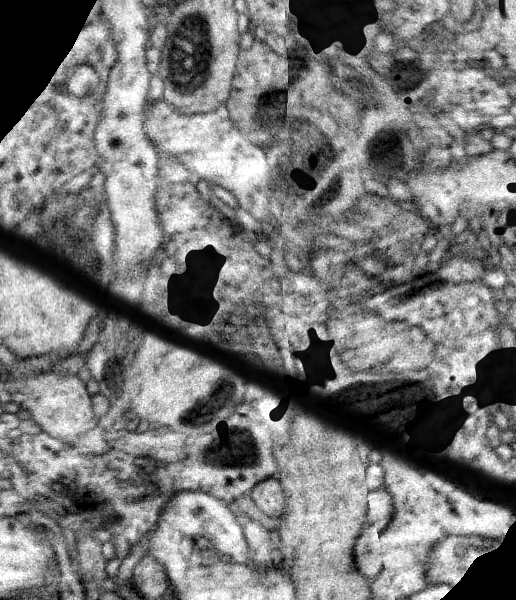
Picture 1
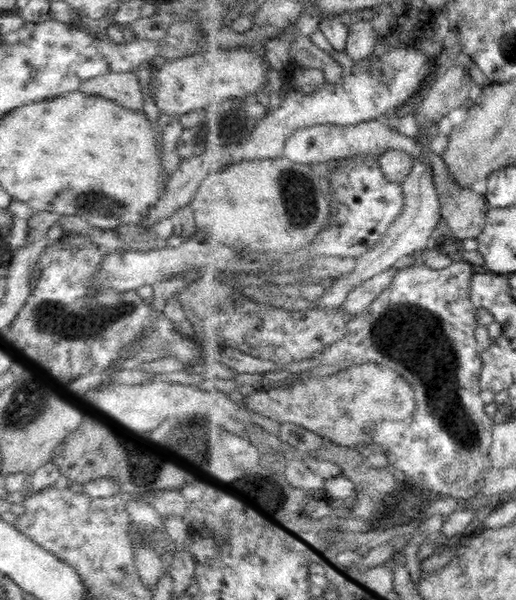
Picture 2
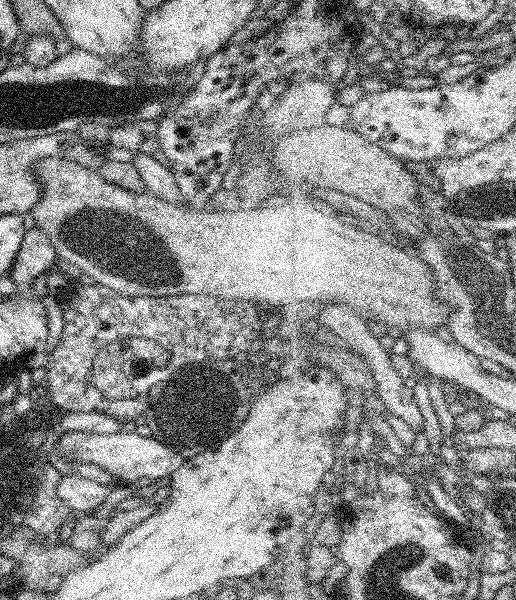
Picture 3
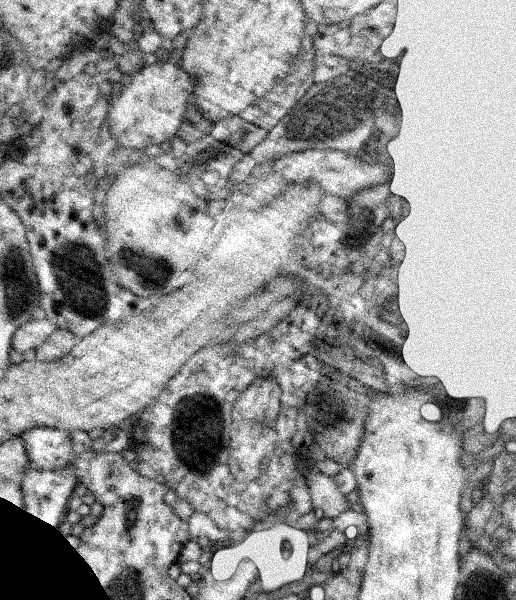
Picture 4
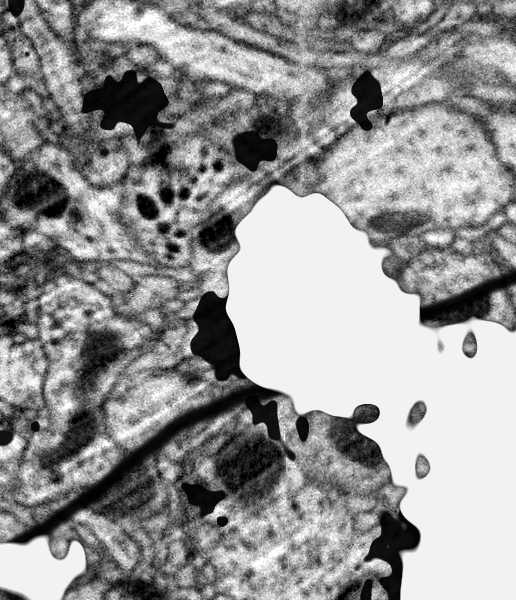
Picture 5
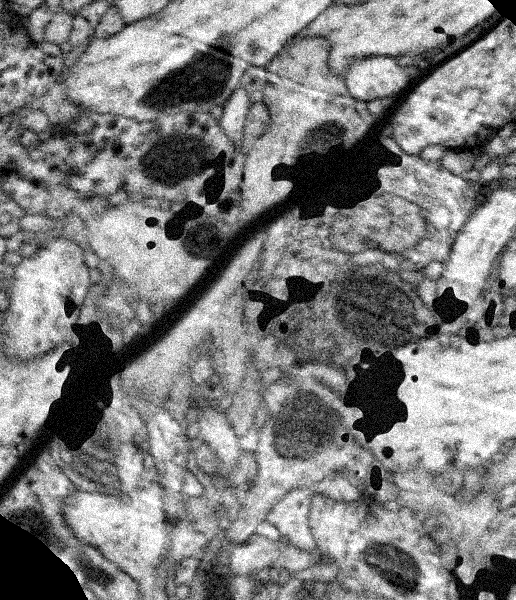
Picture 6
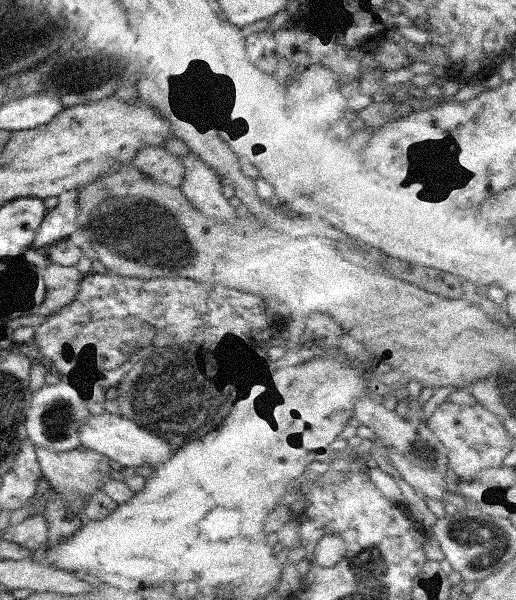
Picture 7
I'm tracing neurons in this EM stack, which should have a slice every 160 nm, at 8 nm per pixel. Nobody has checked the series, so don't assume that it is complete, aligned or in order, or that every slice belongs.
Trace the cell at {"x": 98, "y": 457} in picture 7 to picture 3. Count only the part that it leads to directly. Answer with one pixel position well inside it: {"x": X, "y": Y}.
{"x": 80, "y": 495}

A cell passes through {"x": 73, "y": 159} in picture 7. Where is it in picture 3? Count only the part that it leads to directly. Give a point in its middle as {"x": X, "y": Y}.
{"x": 1, "y": 182}

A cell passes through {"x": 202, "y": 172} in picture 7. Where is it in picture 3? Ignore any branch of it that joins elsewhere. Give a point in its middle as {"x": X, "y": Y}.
{"x": 157, "y": 180}

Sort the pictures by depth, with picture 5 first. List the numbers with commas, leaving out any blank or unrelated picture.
5, 2, 1, 4, 6, 3, 7

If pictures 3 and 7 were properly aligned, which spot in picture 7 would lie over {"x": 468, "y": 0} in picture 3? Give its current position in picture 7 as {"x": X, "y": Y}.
{"x": 500, "y": 16}

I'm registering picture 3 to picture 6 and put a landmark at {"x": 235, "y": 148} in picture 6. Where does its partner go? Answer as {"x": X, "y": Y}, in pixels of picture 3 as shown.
{"x": 155, "y": 174}

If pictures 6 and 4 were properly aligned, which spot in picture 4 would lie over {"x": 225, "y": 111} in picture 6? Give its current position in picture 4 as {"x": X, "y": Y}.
{"x": 45, "y": 317}

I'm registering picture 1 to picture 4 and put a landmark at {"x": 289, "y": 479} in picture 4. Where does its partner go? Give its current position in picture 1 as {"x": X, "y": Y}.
{"x": 436, "y": 304}

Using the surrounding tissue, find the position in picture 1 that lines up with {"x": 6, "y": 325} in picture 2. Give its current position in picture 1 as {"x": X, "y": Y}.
{"x": 91, "y": 153}

